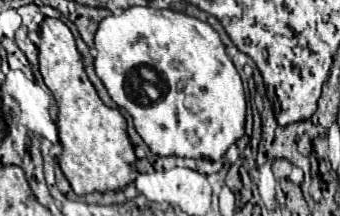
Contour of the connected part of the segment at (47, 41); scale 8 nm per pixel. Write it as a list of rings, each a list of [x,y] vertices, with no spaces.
[[[45,18],[41,24],[41,42],[39,42],[39,70],[53,92],[57,102],[57,130],[63,154],[59,166],[69,180],[77,196],[91,192],[121,190],[137,178],[135,170],[135,152],[127,136],[127,124],[119,110],[109,108],[97,96],[95,86],[85,74],[81,54],[75,48],[75,38],[71,30],[53,18]]]

